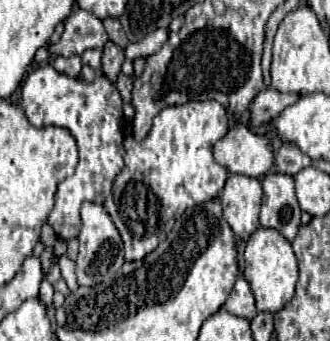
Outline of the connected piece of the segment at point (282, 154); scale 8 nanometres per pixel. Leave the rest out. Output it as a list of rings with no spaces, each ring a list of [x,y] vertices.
[[[281,145],[279,151],[275,153],[275,169],[281,175],[293,177],[309,165],[311,165],[311,159],[303,157],[303,153],[299,153],[299,149],[295,149],[295,145]]]

